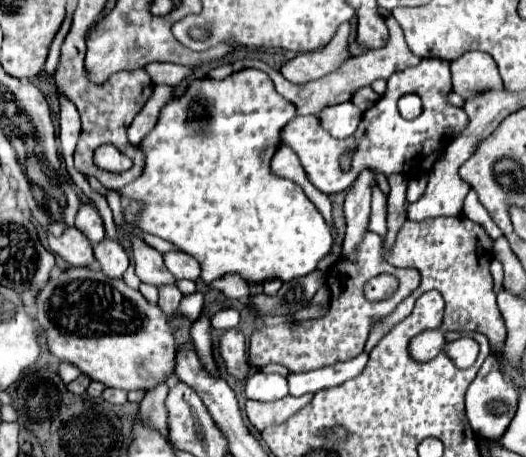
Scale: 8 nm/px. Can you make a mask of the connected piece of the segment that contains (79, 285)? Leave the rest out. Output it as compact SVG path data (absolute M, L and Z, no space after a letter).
M75 267L41 287L35 319L47 329L51 353L61 361L77 365L93 381L123 391L151 391L161 383L171 383L175 375L177 343L171 319L183 317L193 323L201 311L201 293L183 297L173 313L164 313L160 307L157 313L156 307L123 279L105 277L101 271L89 267Z

